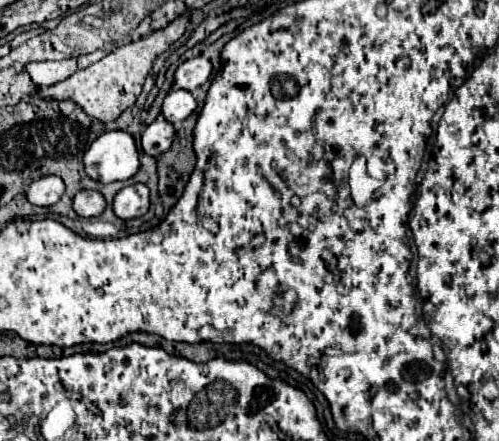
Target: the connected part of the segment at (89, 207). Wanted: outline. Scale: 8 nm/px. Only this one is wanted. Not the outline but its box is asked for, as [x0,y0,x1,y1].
[72,191,106,217]

